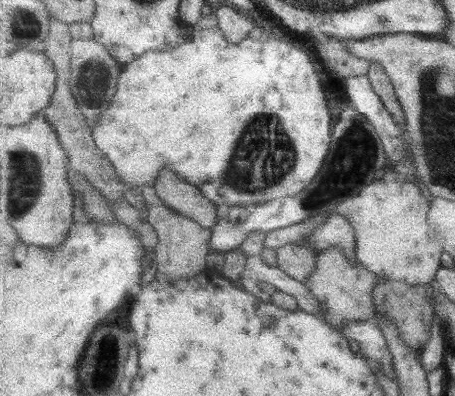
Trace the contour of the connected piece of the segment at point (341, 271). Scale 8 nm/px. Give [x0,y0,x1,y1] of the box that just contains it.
[304,246,380,329]

